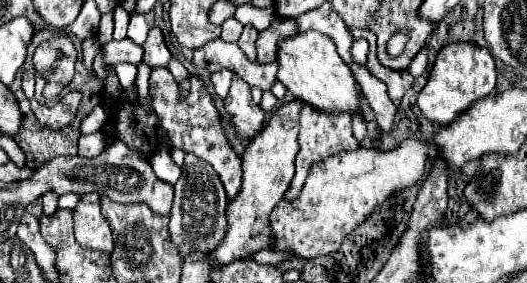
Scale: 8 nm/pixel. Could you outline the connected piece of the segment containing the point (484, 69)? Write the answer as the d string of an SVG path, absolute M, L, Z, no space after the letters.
M448 43L438 51L432 71L428 75L428 83L418 93L418 107L428 121L444 127L452 123L452 119L456 119L460 111L466 111L474 101L488 97L494 87L496 65L492 53L486 47L476 47L472 43Z

